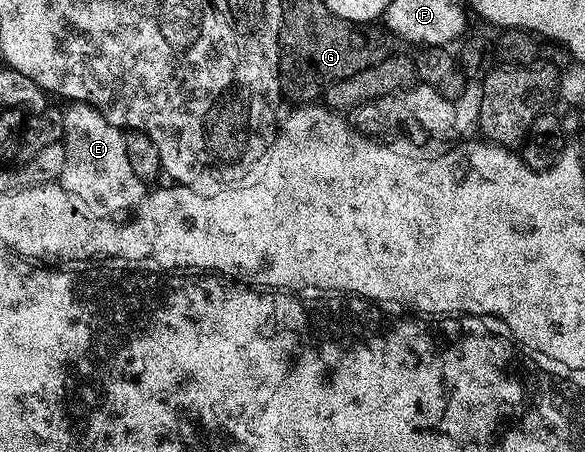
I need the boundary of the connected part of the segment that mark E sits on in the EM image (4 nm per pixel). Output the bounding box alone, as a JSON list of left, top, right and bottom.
[61,102,149,217]

